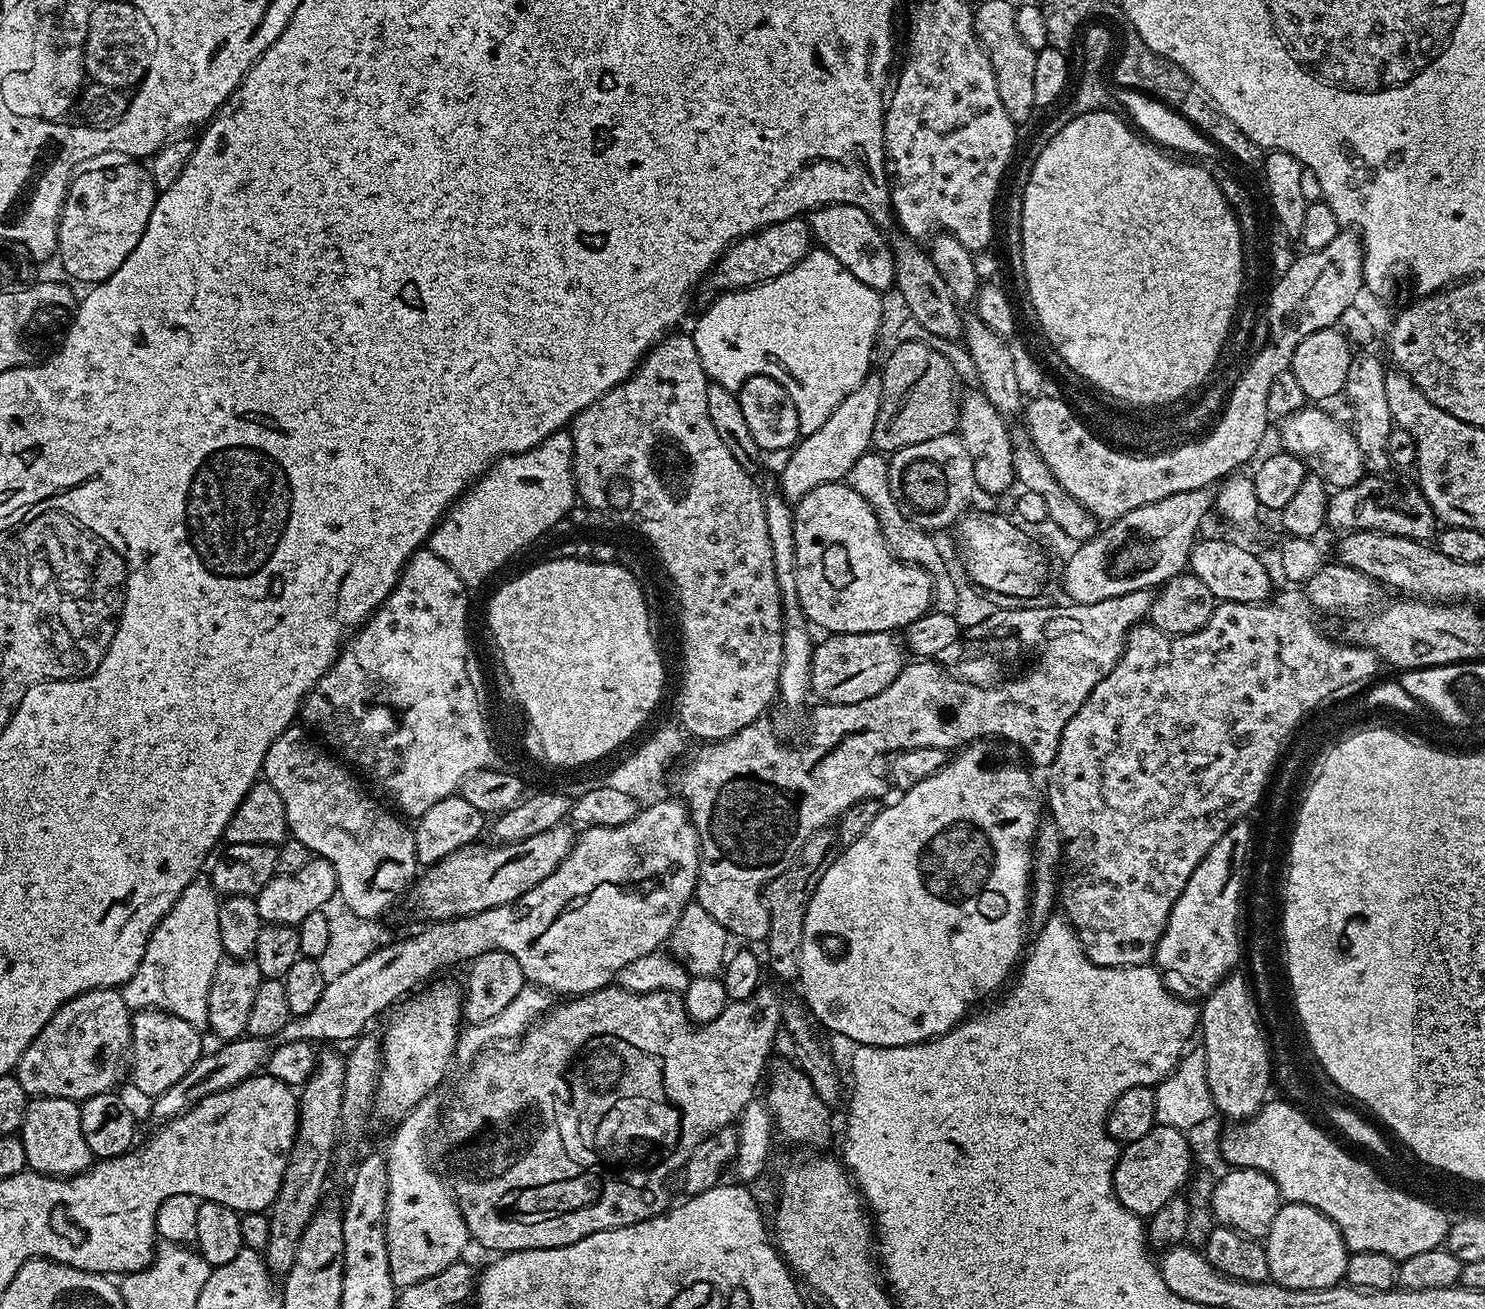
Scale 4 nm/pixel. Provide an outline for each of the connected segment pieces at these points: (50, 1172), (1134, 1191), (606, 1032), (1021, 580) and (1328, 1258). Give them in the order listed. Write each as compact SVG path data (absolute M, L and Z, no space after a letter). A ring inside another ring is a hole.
M37 1096L24 1106L19 1138L26 1150L26 1165L43 1176L77 1176L92 1167L94 1157L86 1138L82 1138L80 1104L70 1098Z
M1157 1124L1150 1130L1150 1134L1138 1138L1138 1142L1130 1142L1121 1147L1112 1181L1114 1194L1126 1210L1138 1217L1147 1218L1162 1210L1166 1202L1181 1195L1194 1172L1192 1148L1188 1145L1187 1138L1189 1137L1183 1131L1174 1126Z
M609 986L599 988L597 992L590 992L587 996L578 996L560 1002L551 1010L544 1013L536 1023L528 1027L528 1031L519 1037L518 1043L509 1052L492 1052L496 1050L485 1050L475 1057L467 1065L468 1073L460 1080L460 1085L456 1088L456 1093L452 1096L452 1101L447 1101L446 1107L442 1112L442 1119L438 1124L438 1131L435 1133L434 1139L430 1144L430 1152L434 1157L434 1167L440 1173L441 1180L448 1186L452 1199L456 1202L456 1209L462 1214L462 1218L468 1227L469 1237L473 1241L476 1240L484 1248L489 1248L492 1254L503 1254L506 1252L521 1252L522 1250L534 1250L535 1248L557 1248L558 1246L570 1246L574 1242L578 1242L582 1238L586 1238L590 1234L598 1234L602 1230L614 1230L622 1226L630 1226L637 1224L643 1220L650 1220L654 1216L660 1215L669 1207L668 1201L668 1179L672 1175L679 1173L683 1169L685 1162L690 1158L690 1154L694 1154L694 1146L698 1146L698 1142L702 1142L706 1138L710 1138L710 1134L714 1134L714 1130L722 1130L729 1127L743 1113L744 1107L757 1095L756 1087L760 1084L760 1075L764 1072L764 1063L768 1060L768 1055L772 1052L772 1043L776 1040L776 1035L781 1035L781 1016L780 1008L782 1005L782 997L772 988L757 987L756 991L745 1000L734 1000L726 1004L725 1009L714 1021L708 1021L705 1024L697 1026L689 1019L687 1010L684 1008L684 1001L679 992L631 992L619 986ZM628 1100L628 1112L620 1112L620 1102Z
M975 510L961 516L954 528L956 548L961 558L960 568L965 577L968 575L973 580L969 581L977 589L1026 598L1045 587L1046 556L1041 547L1022 532L1019 523L1009 520L1004 516L995 516L992 512Z
M1281 1203L1274 1222L1263 1241L1271 1283L1298 1290L1313 1292L1323 1288L1335 1288L1344 1280L1346 1262L1350 1255L1344 1245L1344 1235L1324 1212L1305 1204Z

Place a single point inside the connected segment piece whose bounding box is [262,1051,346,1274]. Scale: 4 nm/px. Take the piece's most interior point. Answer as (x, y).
(320, 1098)

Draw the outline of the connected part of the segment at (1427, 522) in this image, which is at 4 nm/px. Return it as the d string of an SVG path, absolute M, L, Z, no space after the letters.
M1365 475L1364 479L1358 481L1349 488L1335 489L1328 497L1328 507L1326 509L1326 524L1330 529L1337 528L1337 533L1345 532L1385 532L1391 536L1401 536L1421 542L1428 542L1437 535L1438 521L1430 502L1424 500L1419 487L1395 488L1392 484L1387 484L1384 478L1379 475Z

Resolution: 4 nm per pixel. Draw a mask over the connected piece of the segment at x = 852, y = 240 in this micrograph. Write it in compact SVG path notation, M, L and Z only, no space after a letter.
M828 204L815 208L807 215L809 228L815 241L825 247L834 258L838 258L860 282L865 282L876 292L883 293L895 285L896 262L892 247L885 240L885 233L861 207L853 204Z

